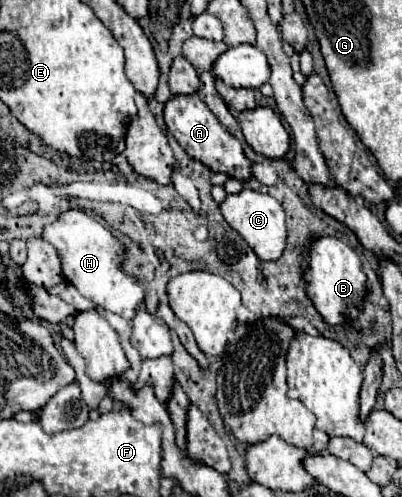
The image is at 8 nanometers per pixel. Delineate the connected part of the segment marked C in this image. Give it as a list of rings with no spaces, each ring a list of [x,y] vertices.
[[[242,188],[238,194],[226,194],[224,202],[220,204],[220,212],[224,220],[252,246],[252,250],[258,254],[260,260],[278,260],[282,256],[282,250],[286,246],[286,216],[282,206],[268,194],[254,192],[248,188]]]

